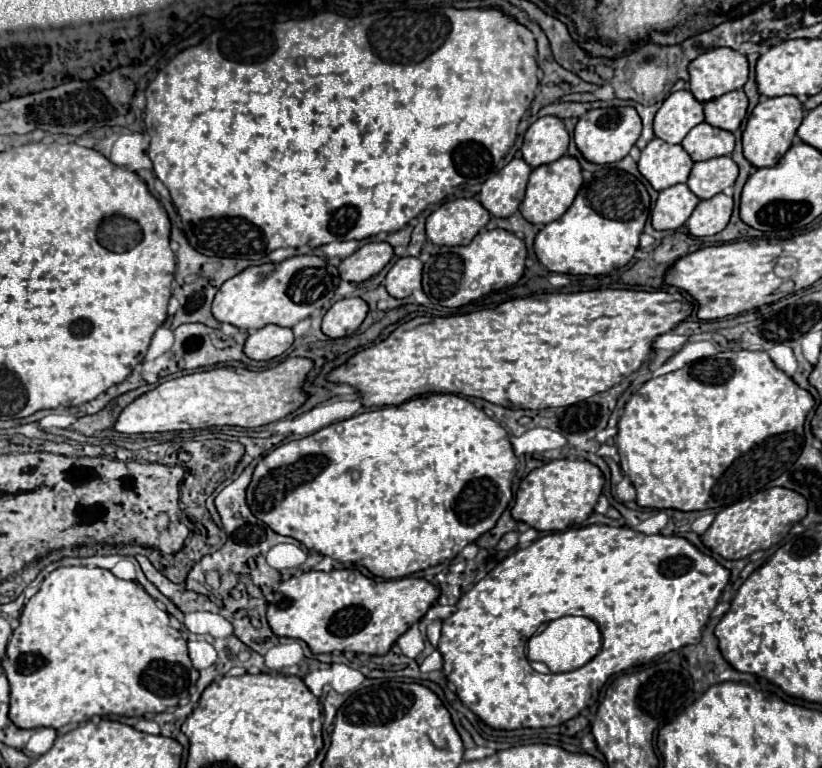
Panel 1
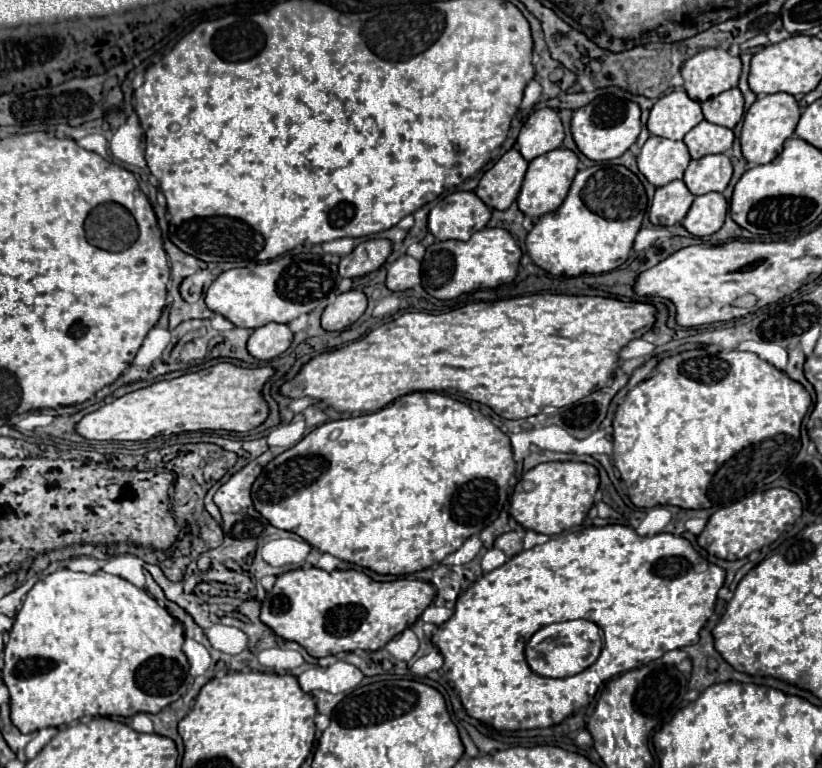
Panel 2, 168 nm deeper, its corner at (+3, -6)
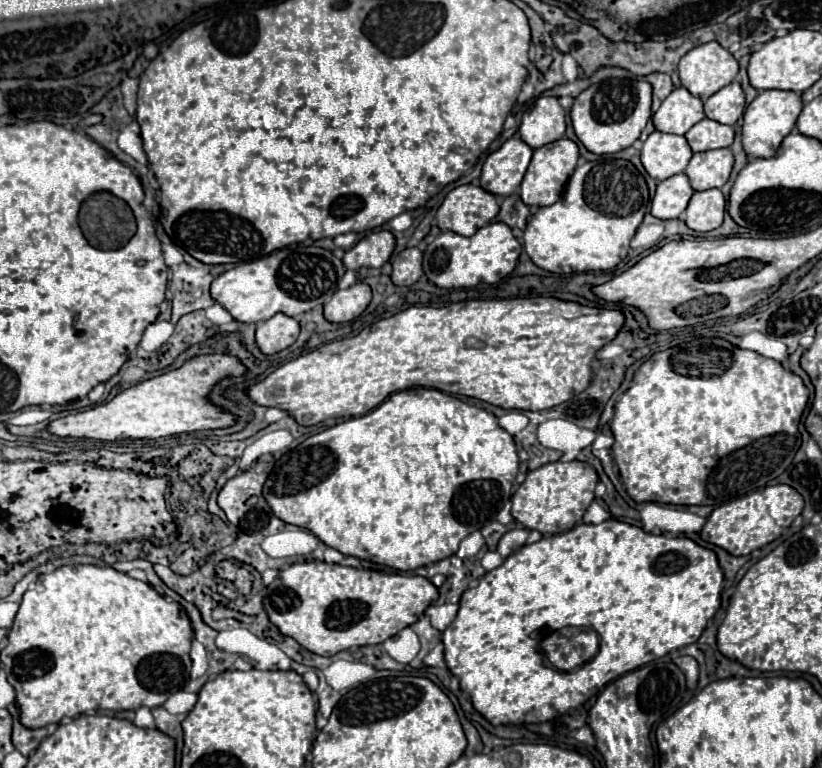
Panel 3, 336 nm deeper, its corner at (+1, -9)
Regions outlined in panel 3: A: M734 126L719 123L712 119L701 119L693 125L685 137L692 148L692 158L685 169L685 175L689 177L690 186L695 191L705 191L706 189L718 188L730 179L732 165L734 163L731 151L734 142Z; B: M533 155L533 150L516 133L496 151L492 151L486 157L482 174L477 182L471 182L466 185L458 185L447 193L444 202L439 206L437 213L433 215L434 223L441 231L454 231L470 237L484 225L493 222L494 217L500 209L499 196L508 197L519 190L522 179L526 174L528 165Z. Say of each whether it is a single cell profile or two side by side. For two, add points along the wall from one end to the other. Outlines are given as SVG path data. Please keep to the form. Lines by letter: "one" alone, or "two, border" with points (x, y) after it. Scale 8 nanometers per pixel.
A: two, border (730, 148), (709, 148), (693, 152)
B: two, border (477, 181), (483, 188), (492, 192), (497, 197)

